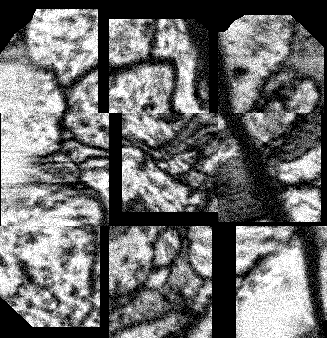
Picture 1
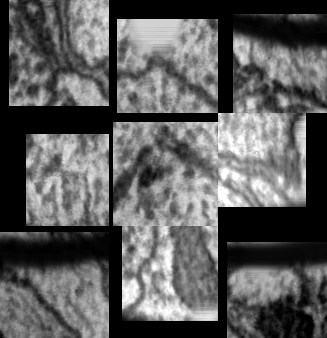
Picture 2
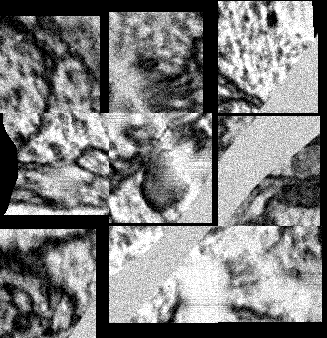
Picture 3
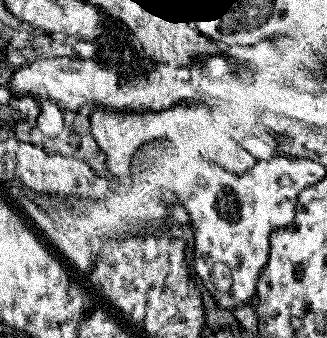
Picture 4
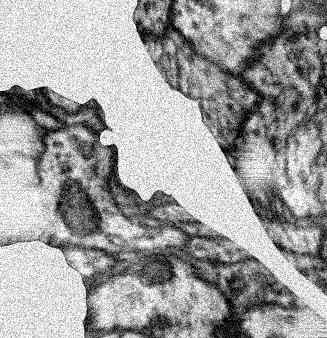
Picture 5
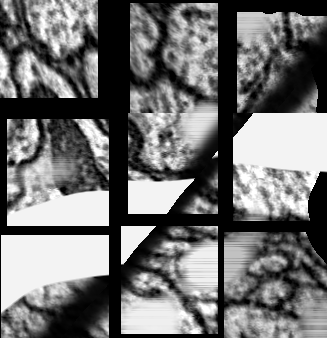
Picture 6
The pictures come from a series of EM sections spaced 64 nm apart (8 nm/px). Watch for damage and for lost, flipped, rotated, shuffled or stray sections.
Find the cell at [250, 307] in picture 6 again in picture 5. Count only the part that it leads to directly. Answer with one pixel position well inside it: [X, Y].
[271, 328]

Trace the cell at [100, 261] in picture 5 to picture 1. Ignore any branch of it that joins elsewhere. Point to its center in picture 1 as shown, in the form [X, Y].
[169, 245]

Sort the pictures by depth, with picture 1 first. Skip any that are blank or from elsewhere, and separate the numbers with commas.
1, 3, 4, 5, 2, 6

